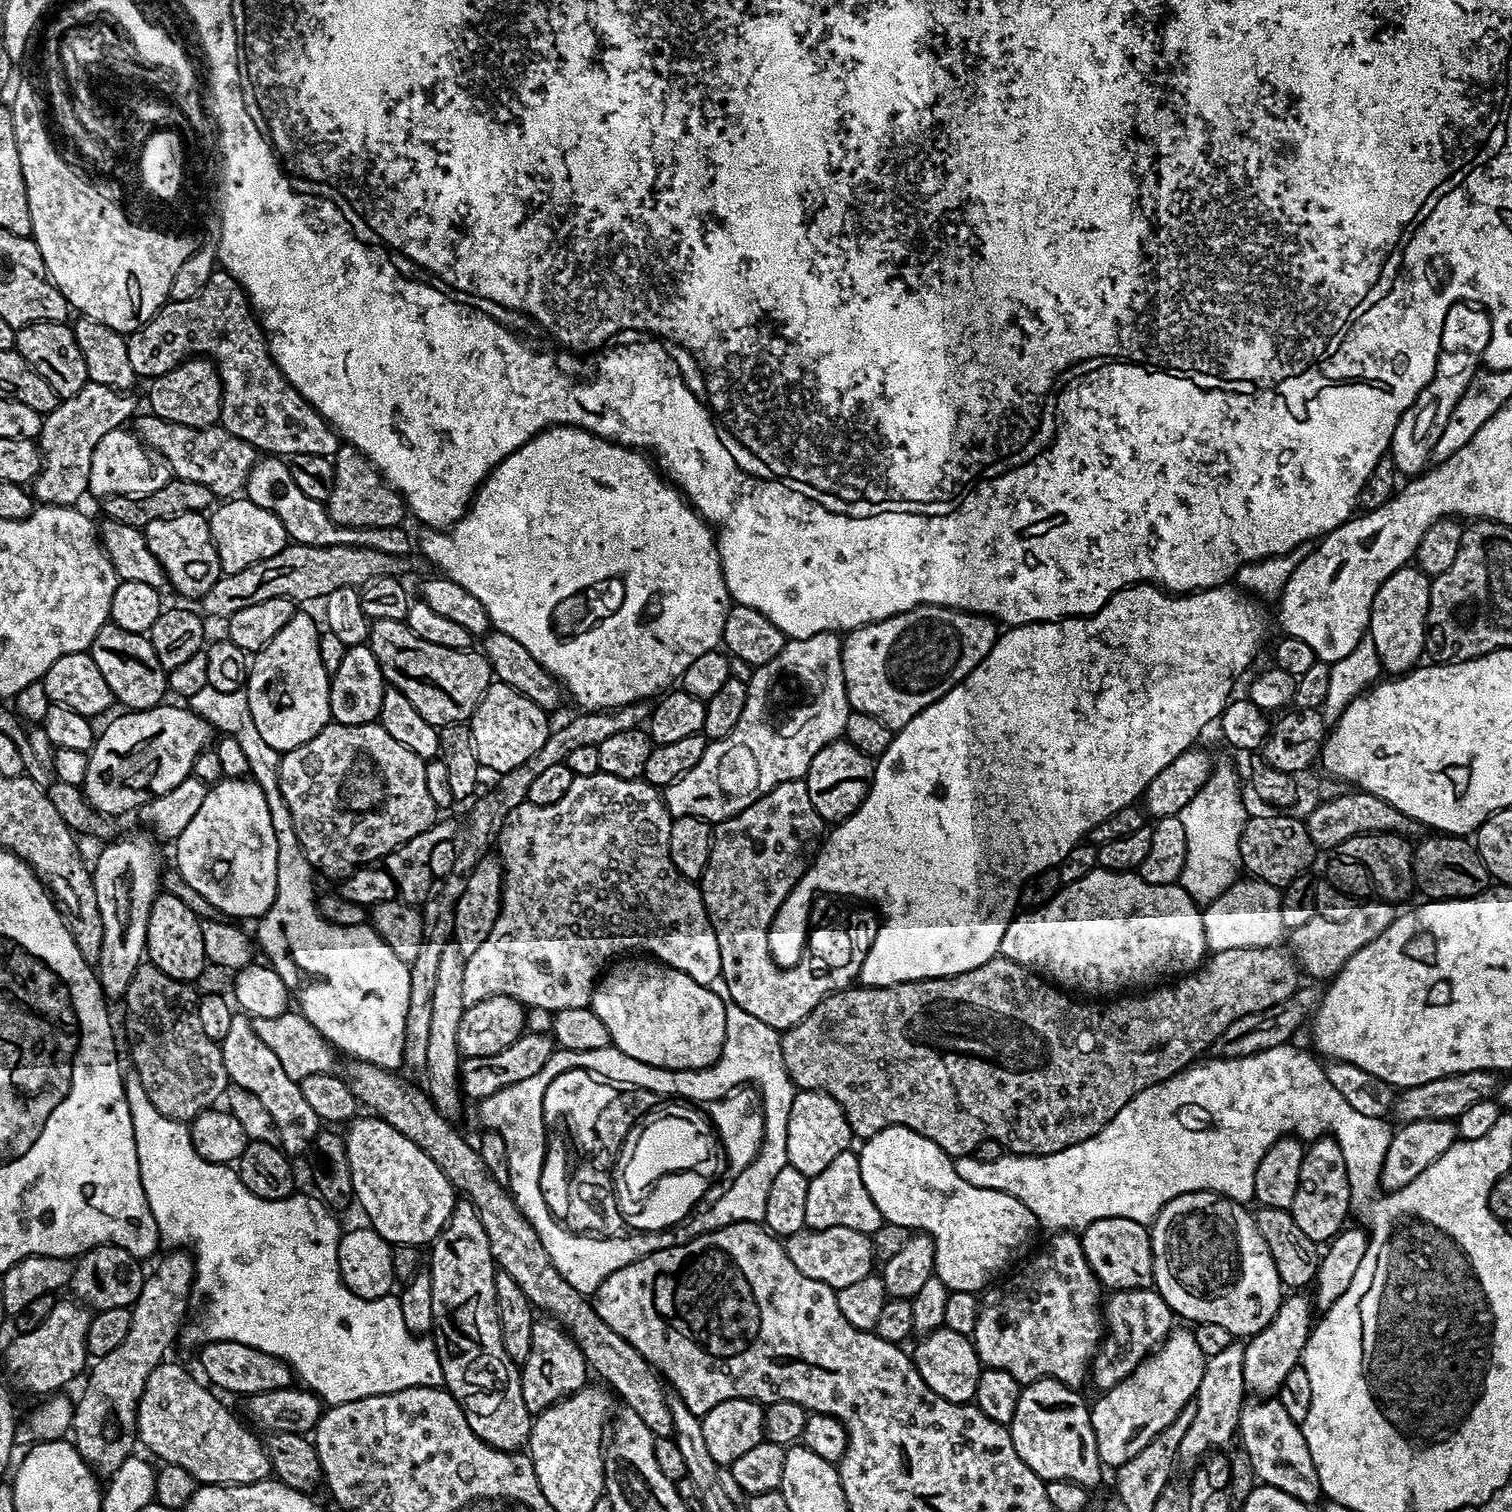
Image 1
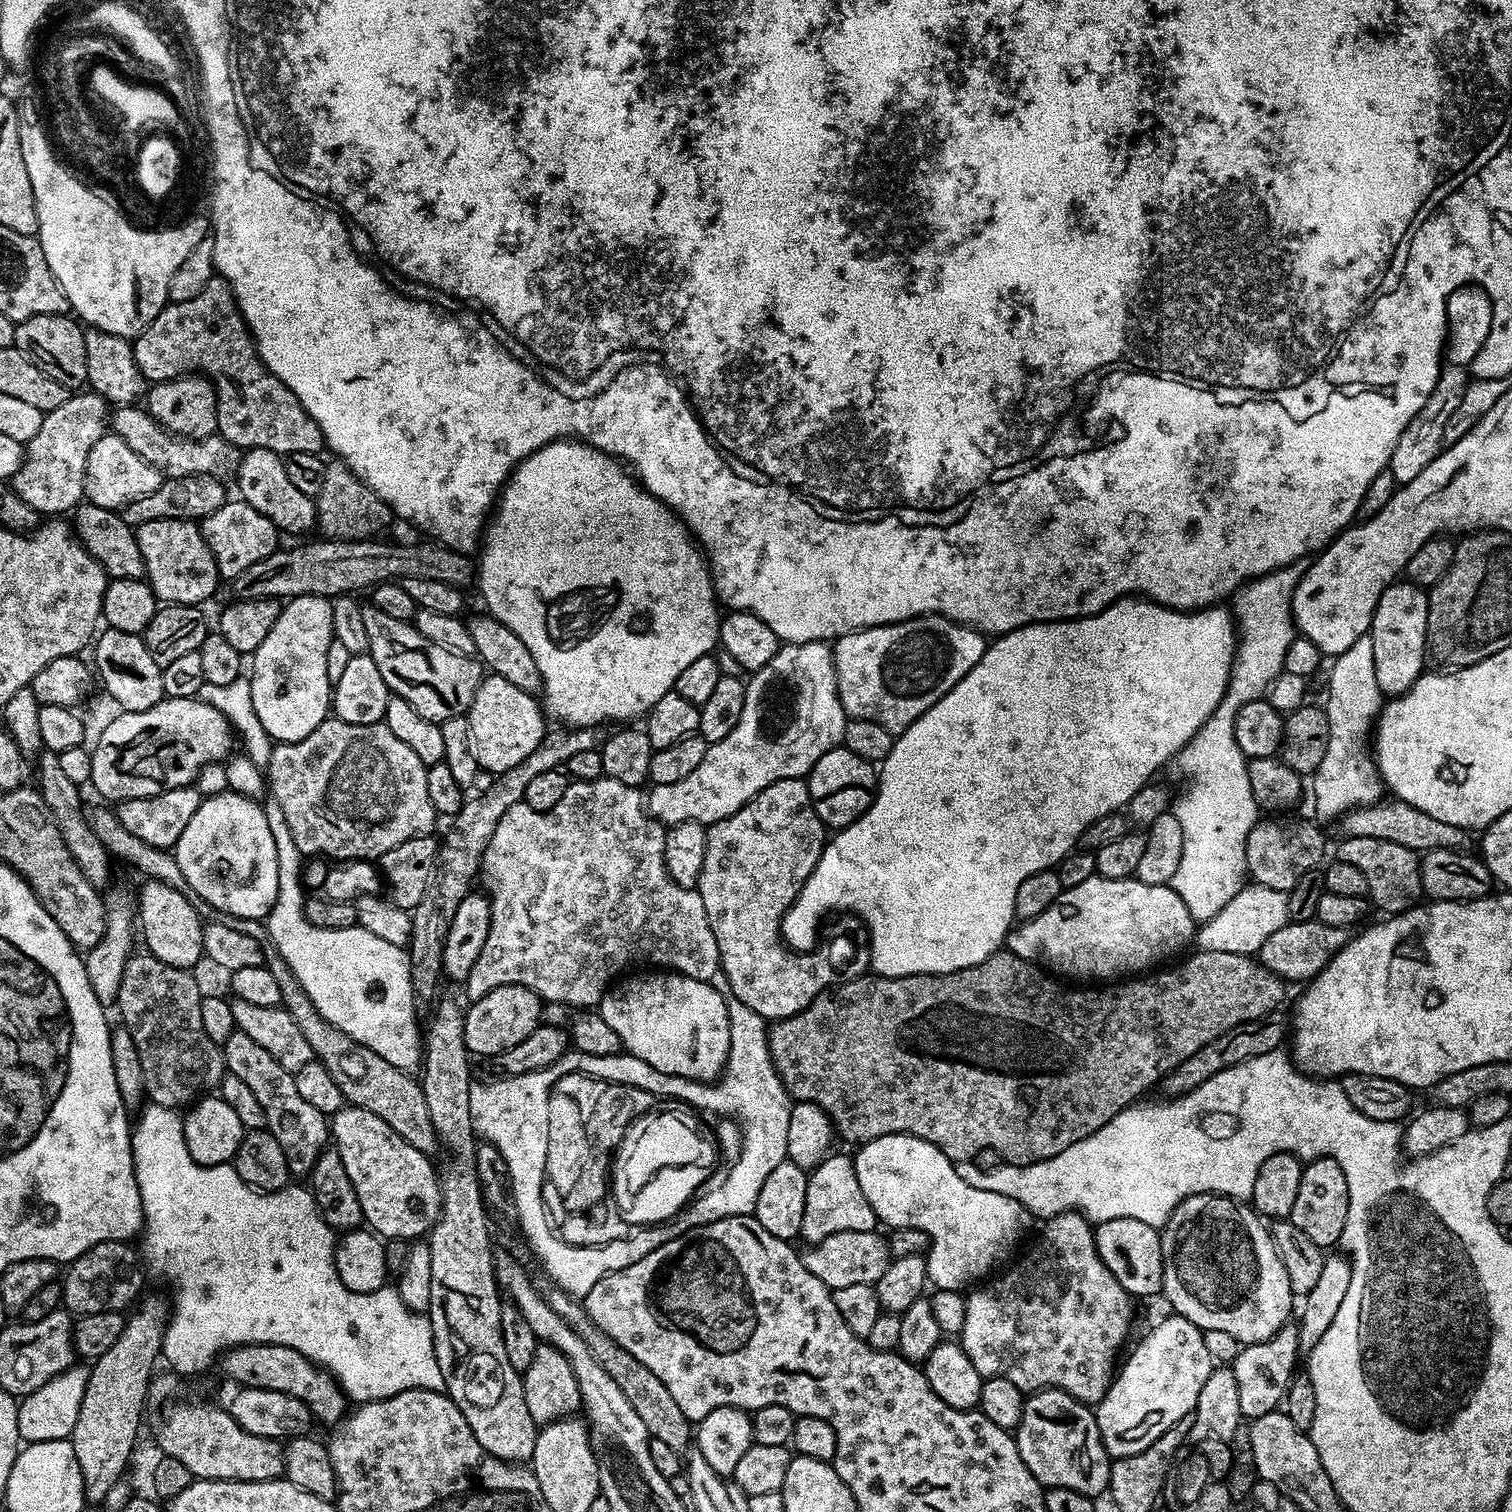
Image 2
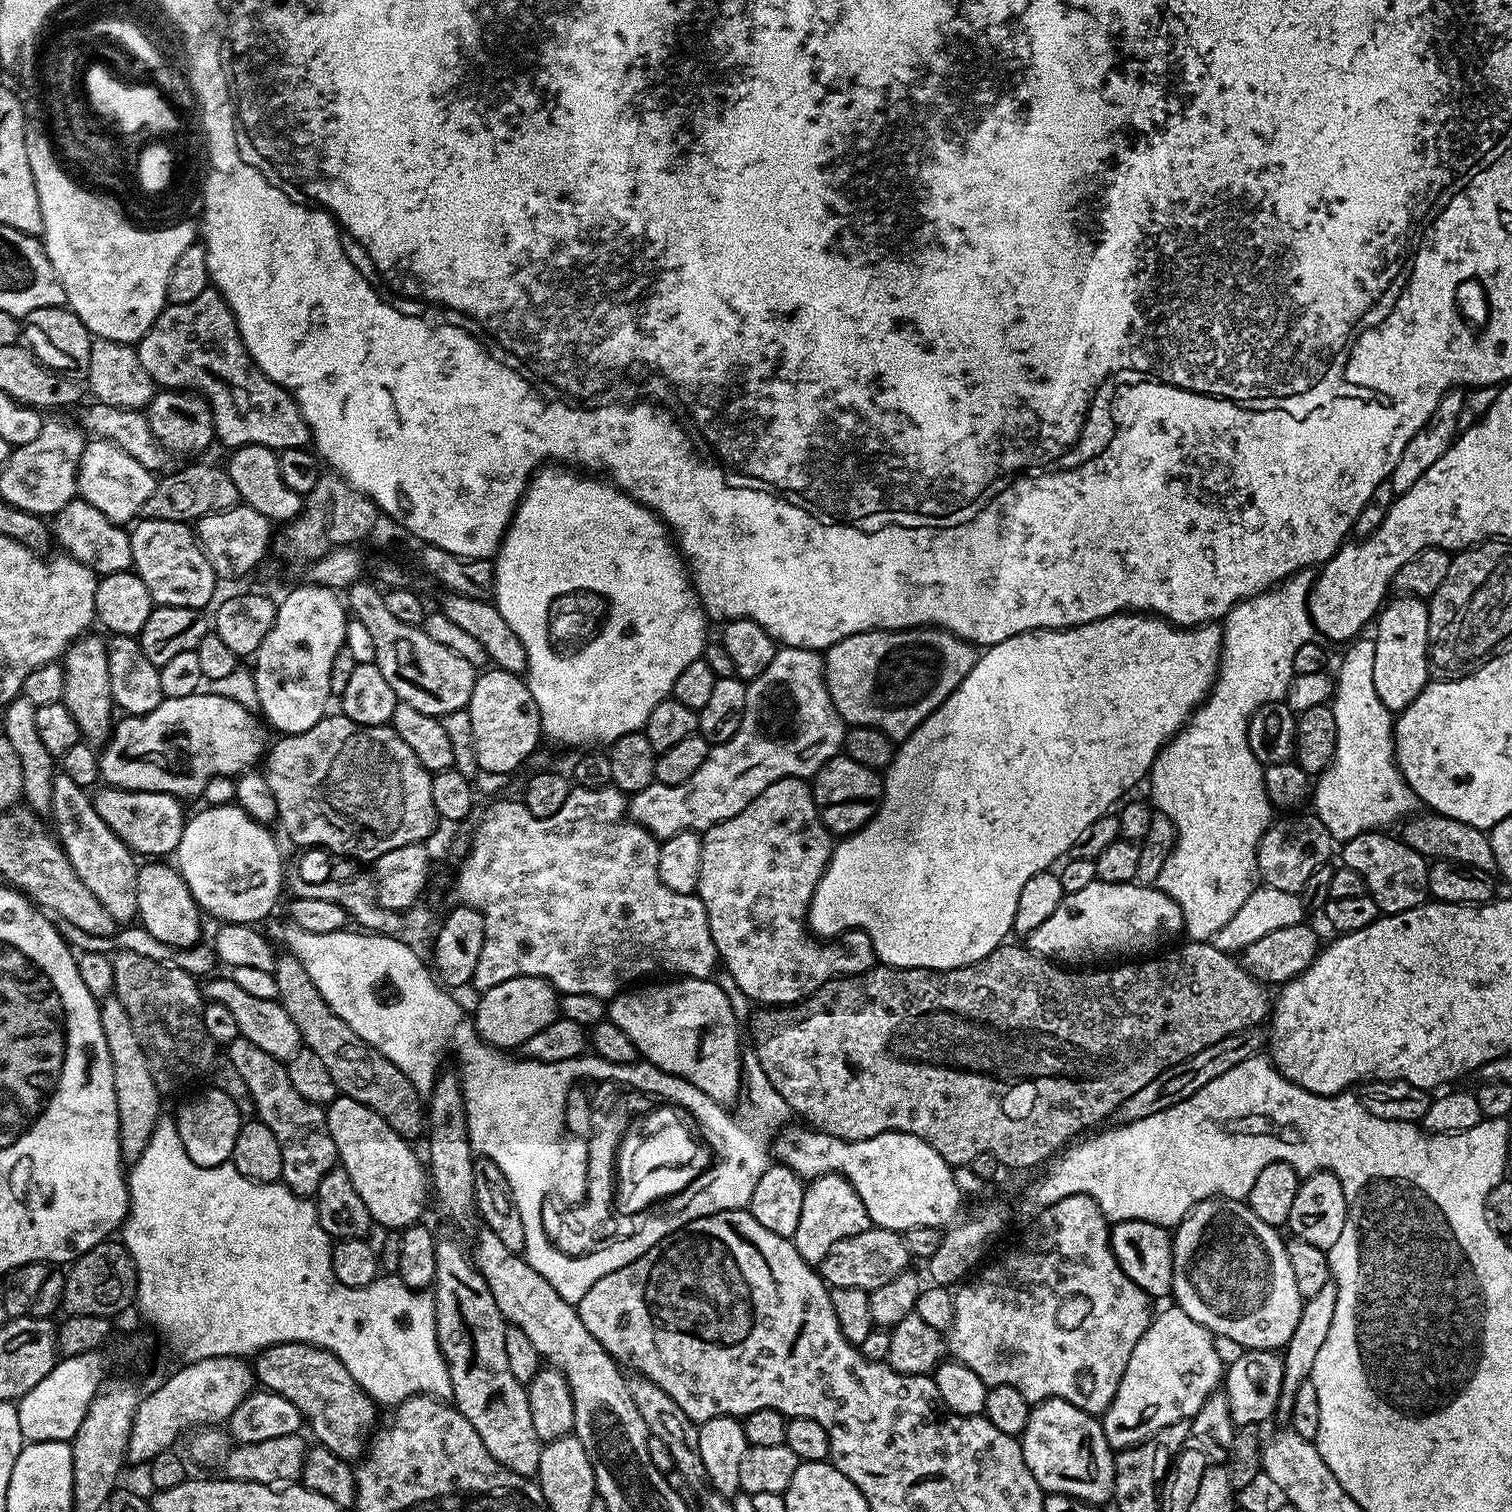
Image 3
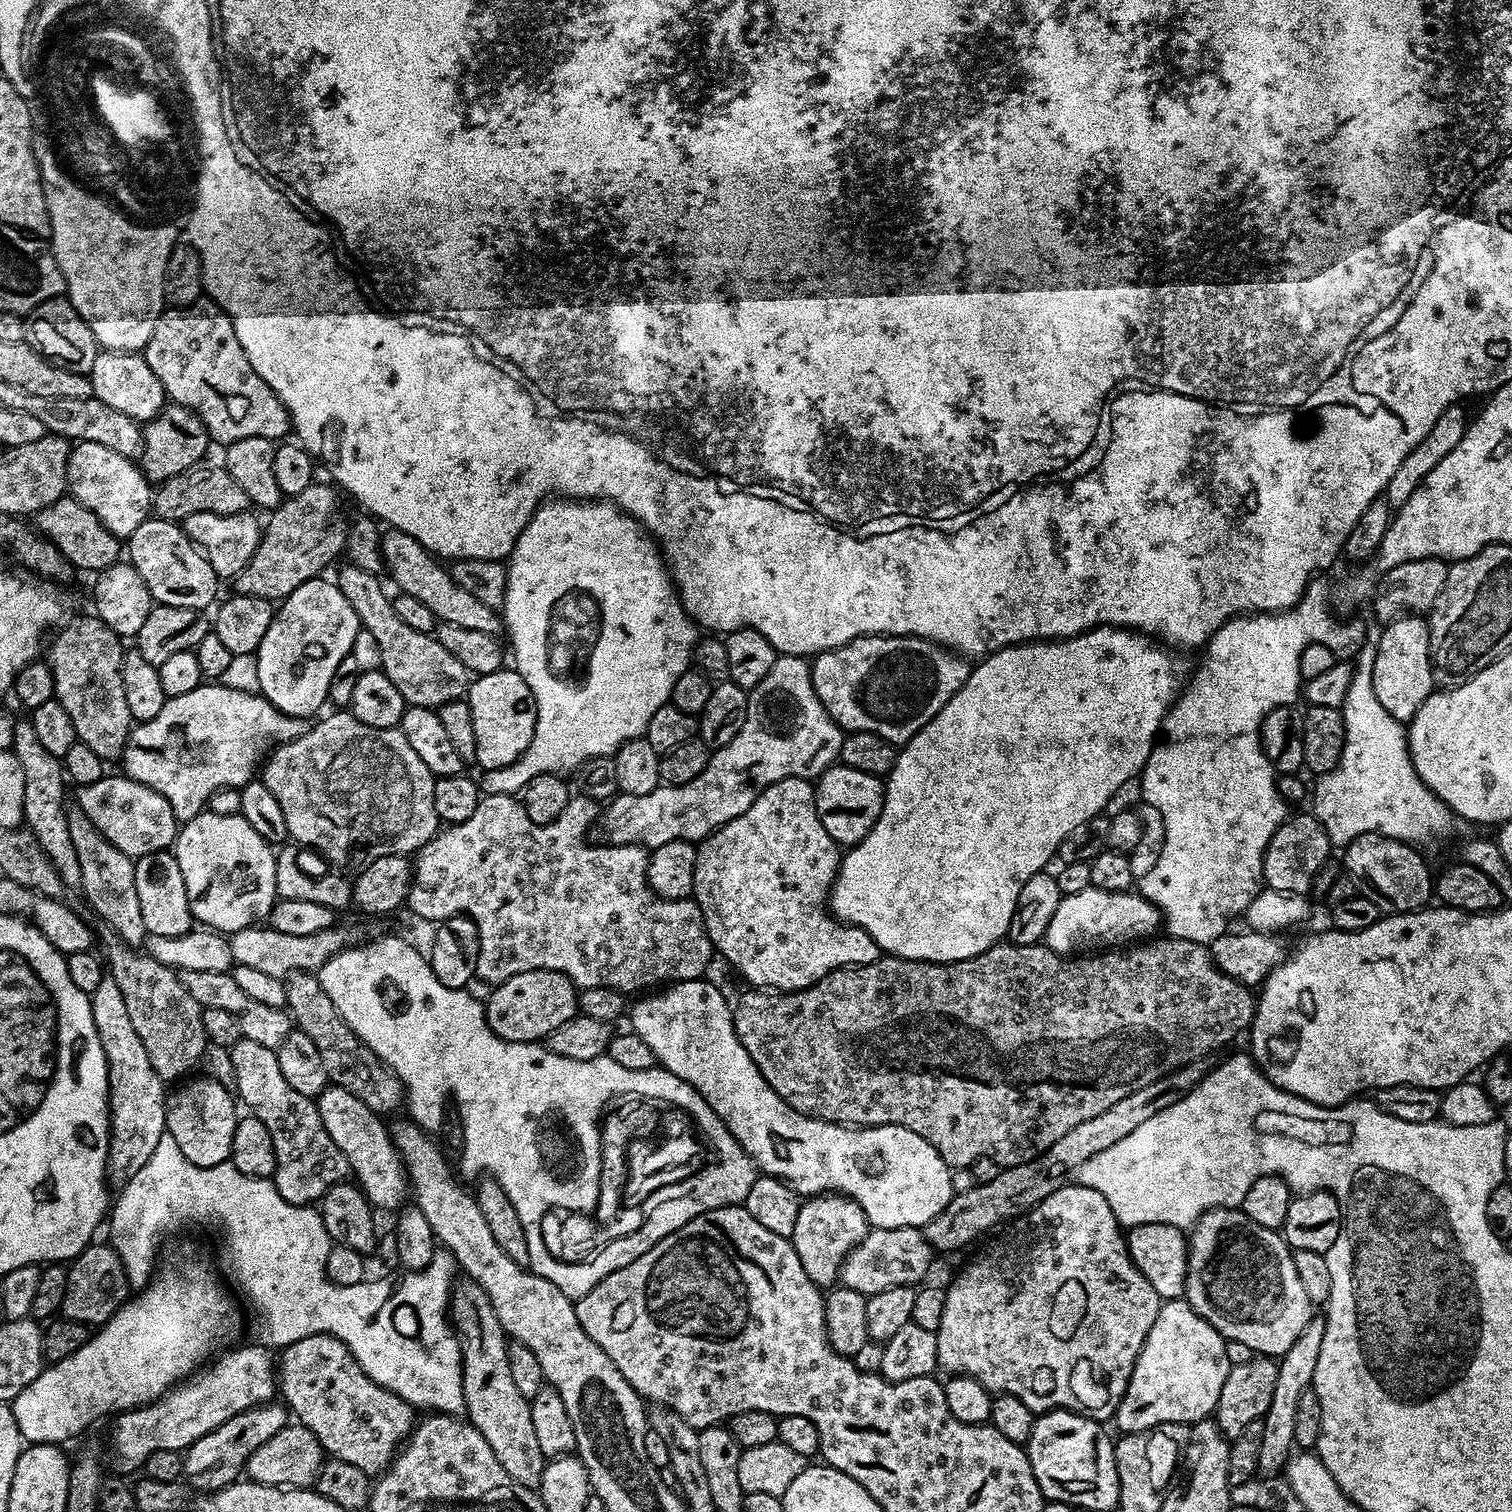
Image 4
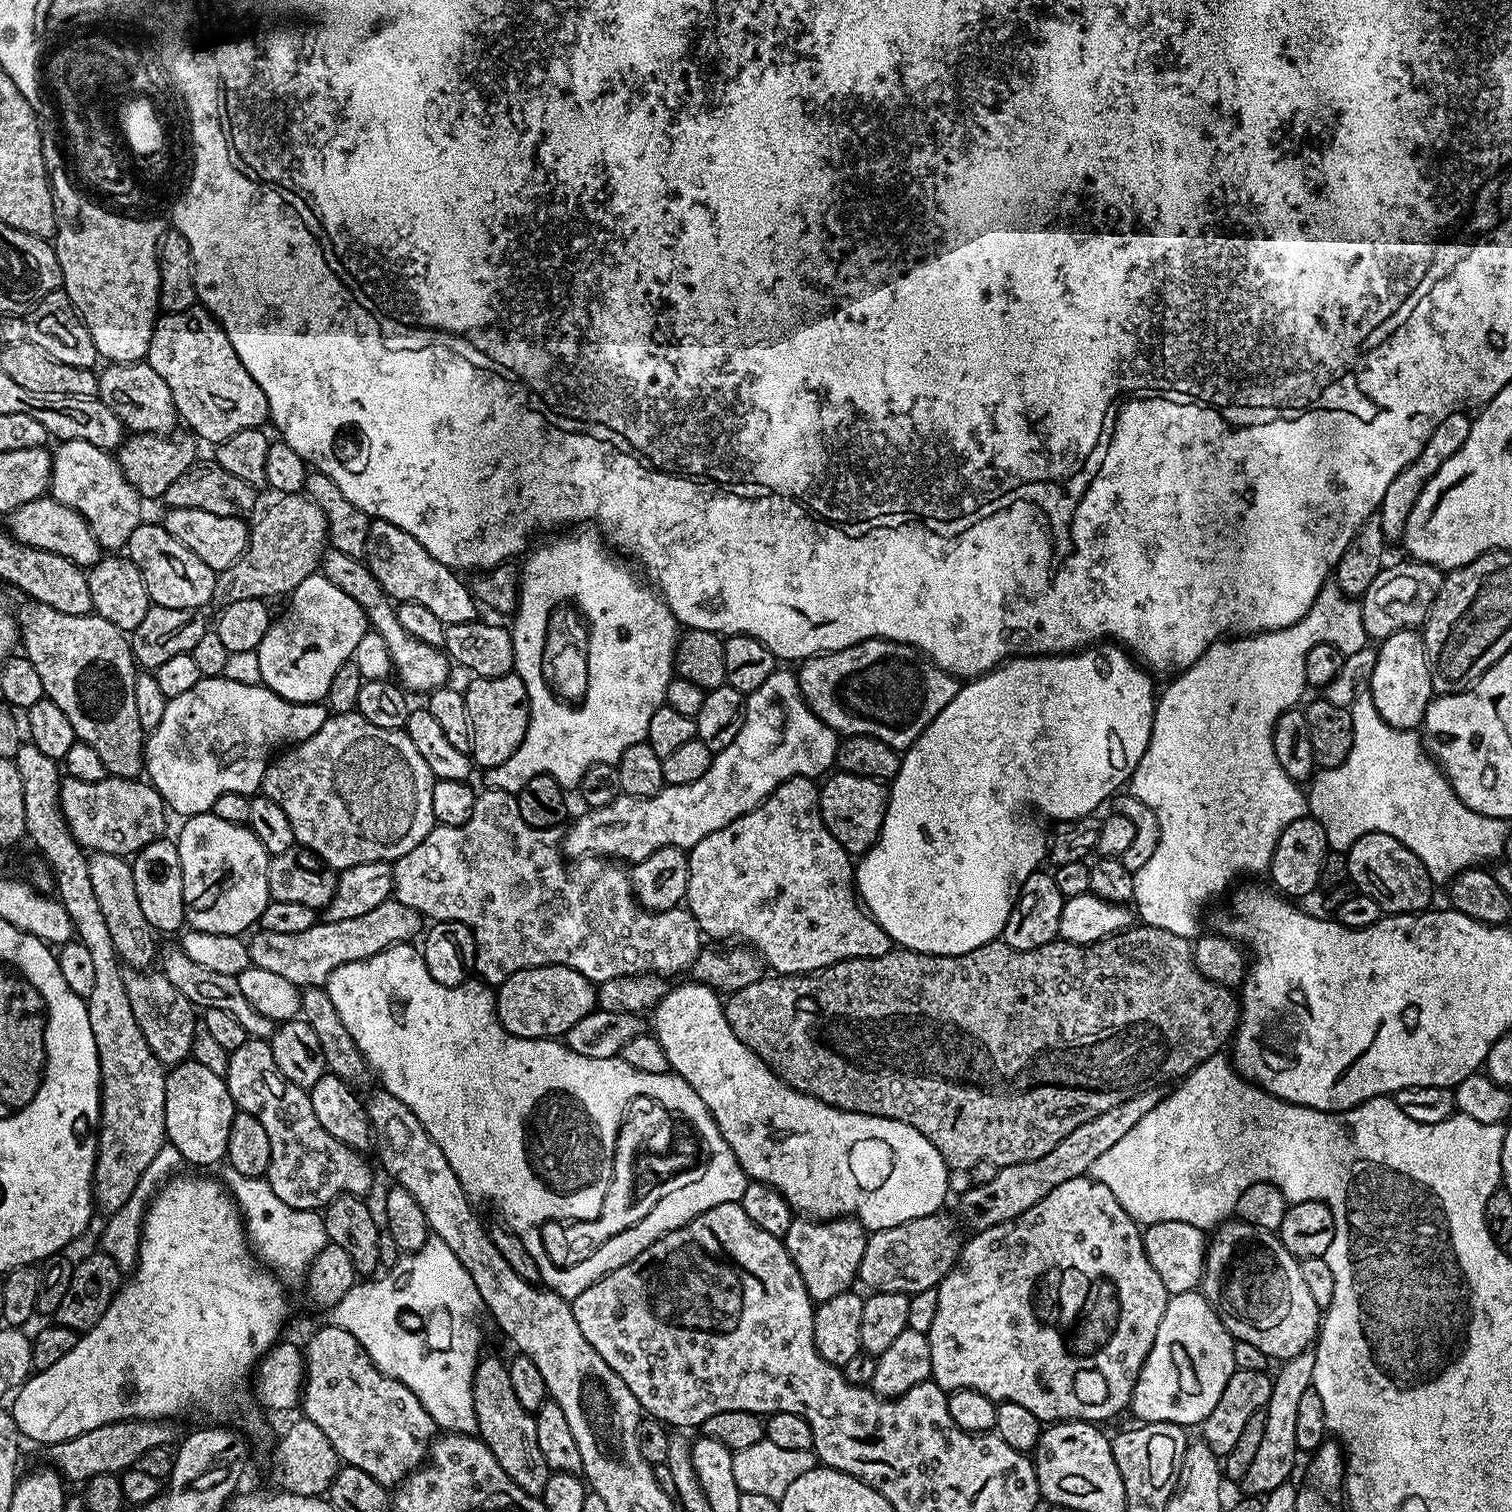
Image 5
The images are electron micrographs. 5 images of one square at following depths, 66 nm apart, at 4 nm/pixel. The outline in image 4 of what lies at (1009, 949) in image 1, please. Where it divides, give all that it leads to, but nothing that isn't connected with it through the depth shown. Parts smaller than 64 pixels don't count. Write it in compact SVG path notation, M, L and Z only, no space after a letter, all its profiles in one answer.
M1087 888L1078 890L1078 894L1070 894L1063 897L1055 911L1054 918L1046 930L1043 943L1051 952L1058 952L1061 956L1072 956L1073 954L1084 954L1089 950L1116 950L1121 946L1131 945L1141 938L1148 938L1152 932L1162 924L1162 913L1159 908L1153 906L1144 896L1135 891L1111 892L1110 890L1098 890L1097 888Z

